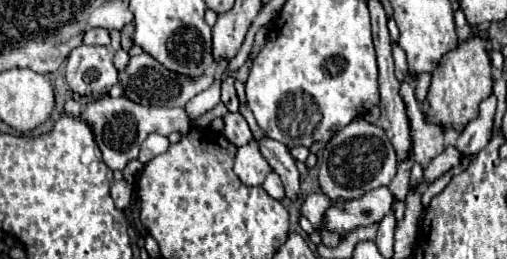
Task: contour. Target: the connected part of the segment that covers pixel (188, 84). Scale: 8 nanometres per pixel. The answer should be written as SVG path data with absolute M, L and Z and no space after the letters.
M150 54L132 56L128 68L120 74L120 86L124 88L124 94L144 106L184 106L192 96L206 90L212 84L212 76L202 74L200 78L184 78L184 74L172 74L172 70L164 70L156 58Z

